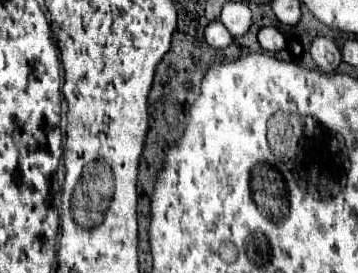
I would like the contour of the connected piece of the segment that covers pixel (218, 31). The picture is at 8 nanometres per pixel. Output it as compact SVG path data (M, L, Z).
M211 21L207 27L205 27L205 41L211 45L211 47L217 47L217 49L225 49L233 43L233 37L229 35L229 31L225 31L225 27L219 23L219 21Z

